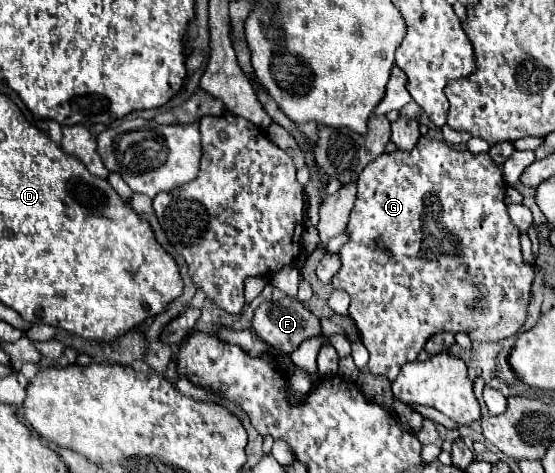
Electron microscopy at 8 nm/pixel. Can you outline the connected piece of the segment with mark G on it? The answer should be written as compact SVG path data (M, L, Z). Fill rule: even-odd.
M421 137L417 145L411 151L393 151L393 153L383 153L367 165L357 181L357 201L355 207L349 215L347 223L347 233L349 239L347 243L339 249L339 259L341 259L341 269L333 277L333 287L343 289L351 297L351 307L349 315L357 323L357 329L361 331L361 341L365 343L371 359L369 359L369 371L373 375L383 375L387 379L395 379L399 369L405 363L411 363L417 359L419 351L423 349L425 341L433 337L435 333L467 333L473 343L497 343L503 341L519 331L519 327L525 321L525 309L531 299L531 283L533 283L533 269L523 261L521 257L521 243L519 243L519 231L513 227L509 221L509 215L505 211L505 179L501 169L491 161L489 153L481 155L471 155L467 149L465 151L455 151L443 141L435 141L429 137Z

